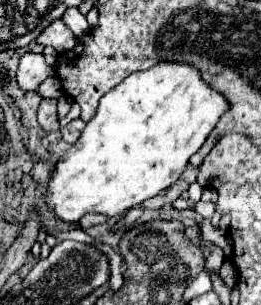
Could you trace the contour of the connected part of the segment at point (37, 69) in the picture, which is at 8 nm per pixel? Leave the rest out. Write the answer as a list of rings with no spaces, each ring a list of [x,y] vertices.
[[[27,52],[19,60],[17,84],[19,84],[21,90],[35,90],[51,74],[53,74],[53,68],[45,64],[43,54],[31,54],[31,52]]]

